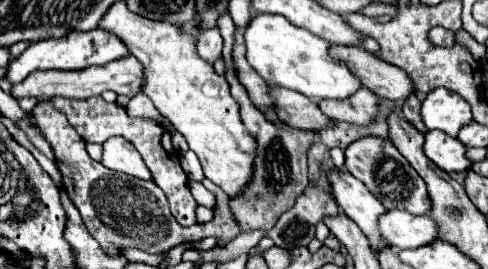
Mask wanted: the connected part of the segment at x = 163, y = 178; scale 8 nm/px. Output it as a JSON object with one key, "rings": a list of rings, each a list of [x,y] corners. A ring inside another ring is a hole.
{"rings":[[[102,96],[96,98],[86,98],[86,100],[76,100],[76,98],[58,98],[58,110],[66,112],[70,124],[76,128],[76,132],[86,140],[86,142],[96,142],[102,144],[110,136],[122,136],[128,142],[134,144],[134,148],[140,152],[146,168],[152,172],[154,184],[162,188],[170,202],[170,212],[172,216],[182,224],[182,226],[192,226],[196,224],[196,208],[198,202],[194,200],[190,188],[188,188],[188,176],[180,166],[180,154],[174,152],[170,134],[156,122],[144,120],[144,118],[130,118],[126,114],[126,108],[118,106],[116,102],[104,102]]]}

